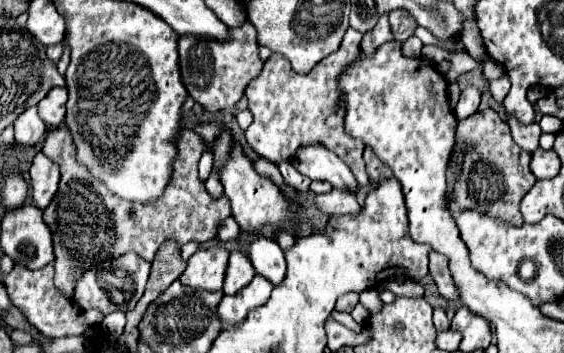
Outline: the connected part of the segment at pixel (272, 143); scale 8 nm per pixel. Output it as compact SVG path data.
M349 28L339 50L323 58L307 76L293 72L289 60L285 60L279 54L273 54L265 62L263 72L247 86L245 92L249 100L249 110L253 114L253 124L245 130L245 140L259 156L267 158L273 164L279 164L291 160L295 148L303 144L321 142L351 168L359 186L369 184L369 176L365 172L365 162L363 162L365 144L345 134L343 92L339 92L339 76L343 74L343 68L347 68L347 64L351 64L351 60L359 56L361 38L363 34Z

